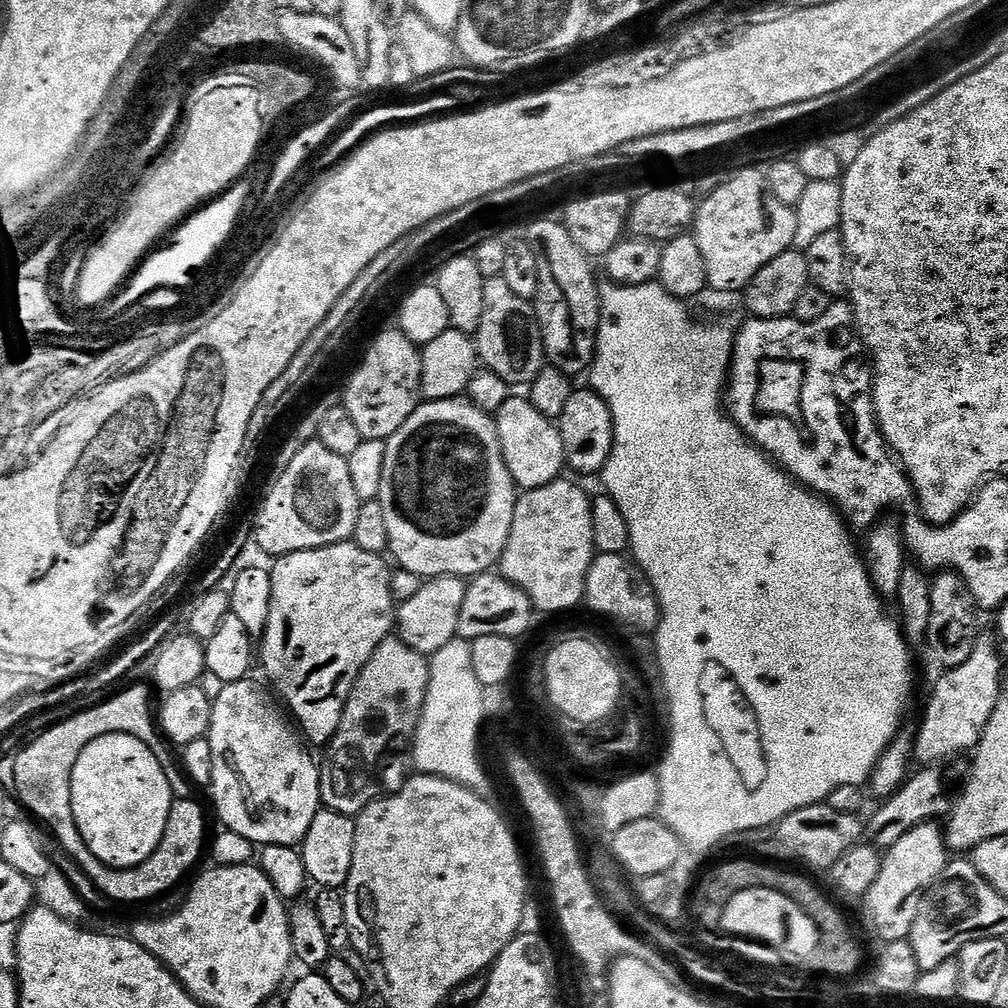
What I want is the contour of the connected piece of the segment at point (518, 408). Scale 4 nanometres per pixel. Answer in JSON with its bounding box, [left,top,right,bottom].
[494,394,565,490]

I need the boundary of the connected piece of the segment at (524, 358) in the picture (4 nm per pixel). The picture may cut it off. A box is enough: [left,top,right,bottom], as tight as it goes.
[474,279,546,386]

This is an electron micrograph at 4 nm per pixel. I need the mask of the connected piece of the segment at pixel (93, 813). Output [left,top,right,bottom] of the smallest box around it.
[72,734,174,868]

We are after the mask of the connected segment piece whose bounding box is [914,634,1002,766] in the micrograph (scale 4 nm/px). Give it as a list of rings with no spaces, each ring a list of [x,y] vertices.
[[[981,635],[974,646],[974,654],[970,654],[962,666],[947,669],[944,677],[933,686],[920,733],[914,736],[914,756],[917,761],[921,760],[921,765],[936,766],[941,763],[939,760],[951,761],[961,754],[971,753],[979,744],[986,722],[990,722],[990,714],[994,714],[1002,683],[997,641],[989,636]]]

